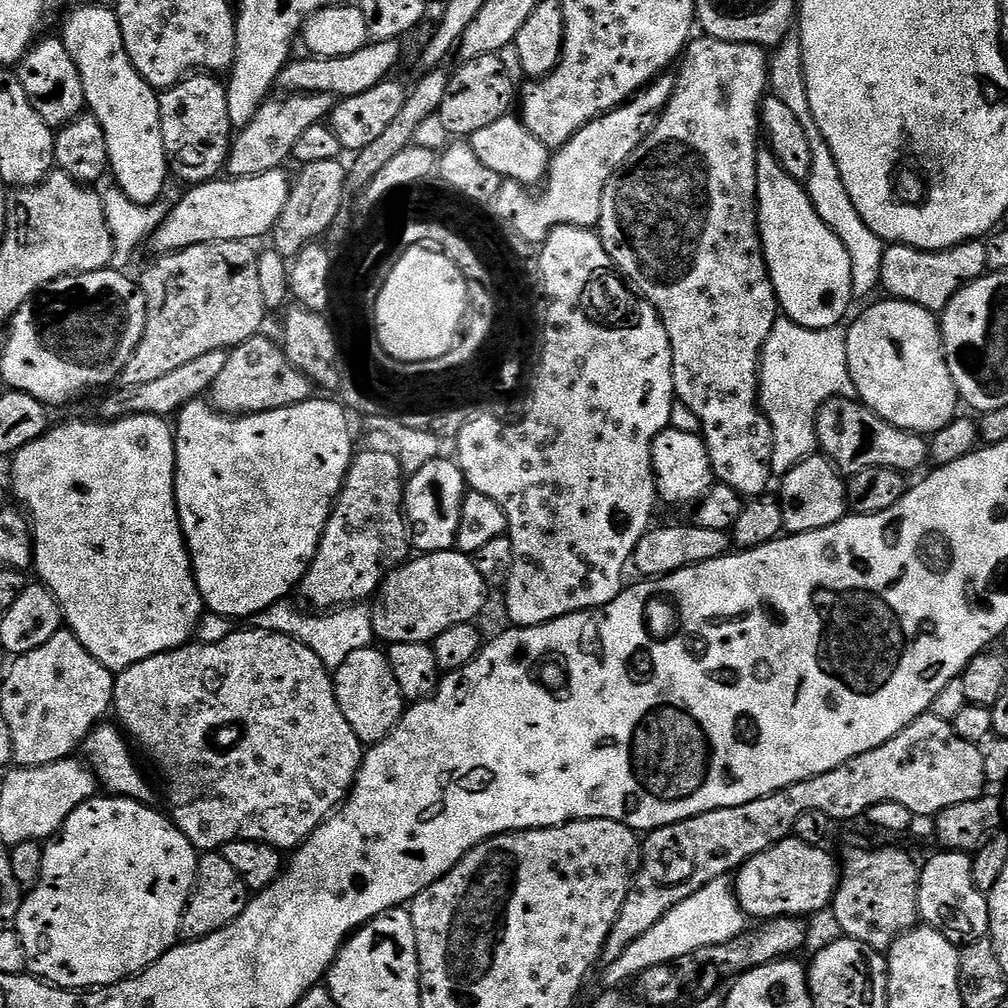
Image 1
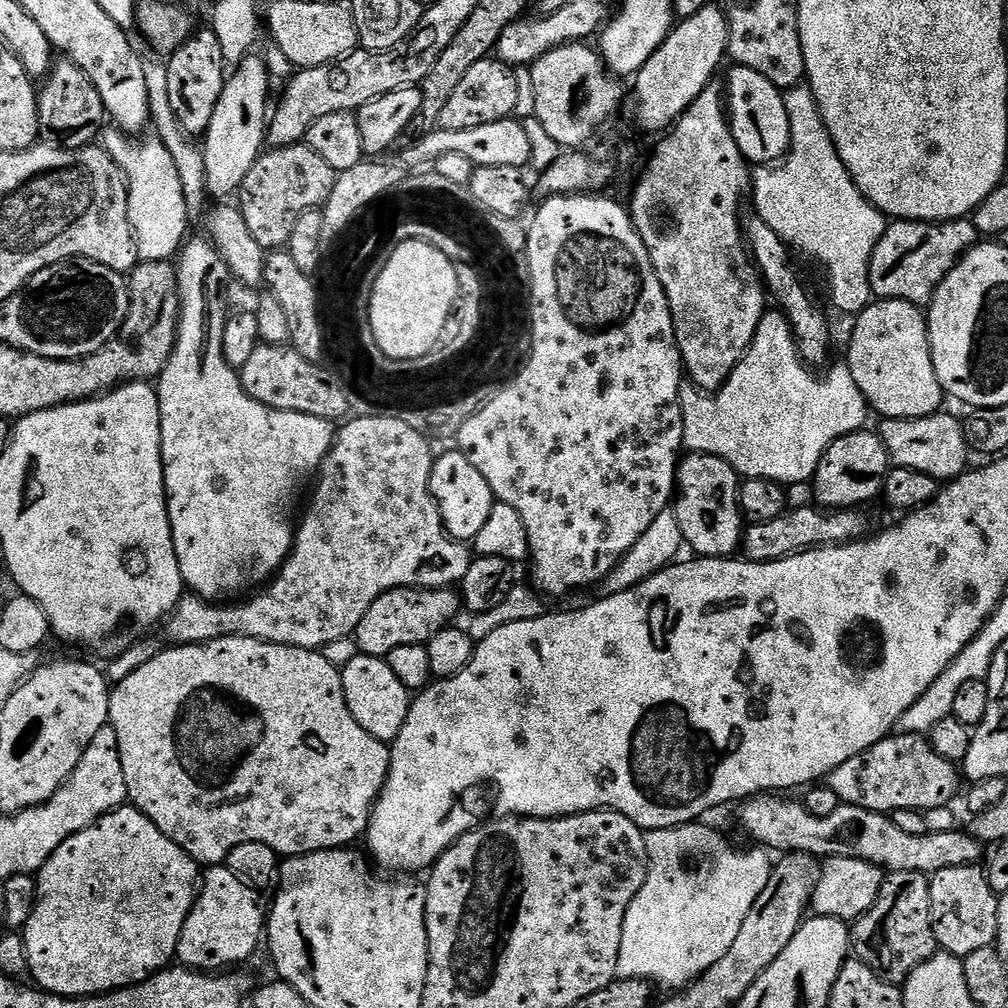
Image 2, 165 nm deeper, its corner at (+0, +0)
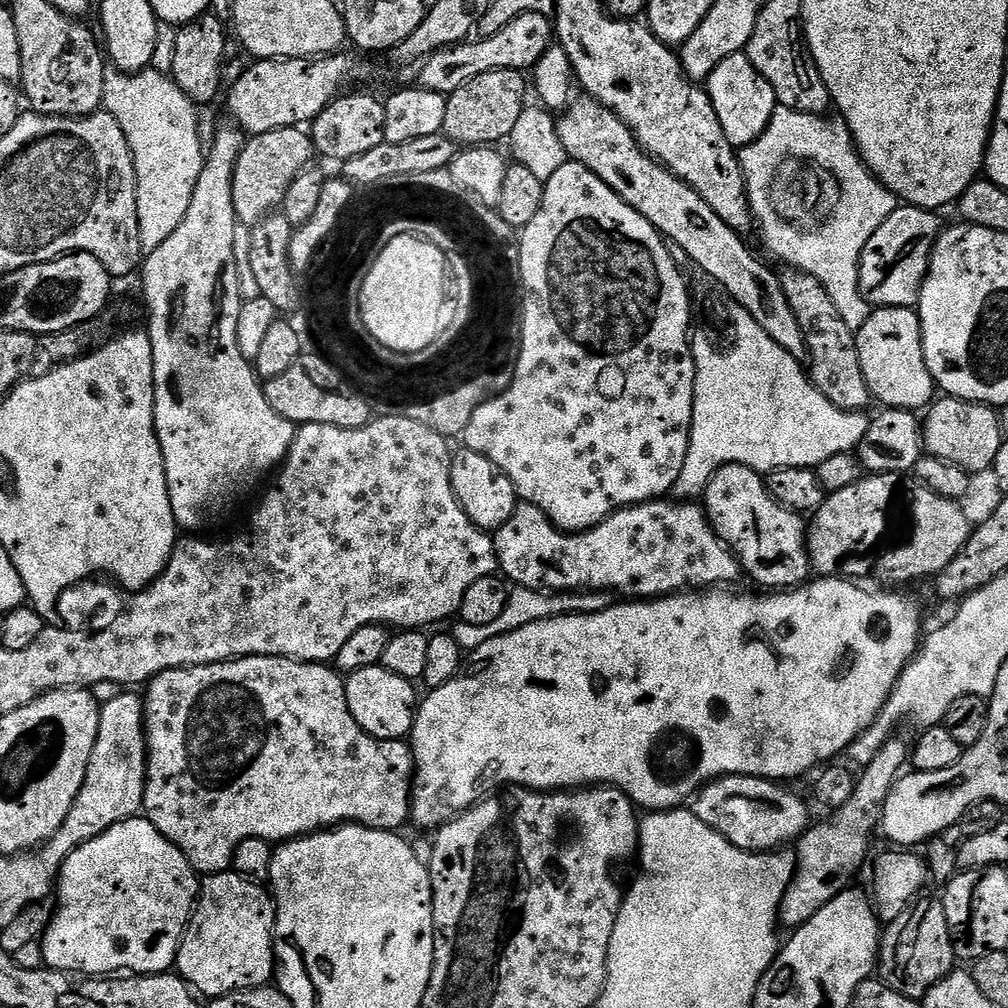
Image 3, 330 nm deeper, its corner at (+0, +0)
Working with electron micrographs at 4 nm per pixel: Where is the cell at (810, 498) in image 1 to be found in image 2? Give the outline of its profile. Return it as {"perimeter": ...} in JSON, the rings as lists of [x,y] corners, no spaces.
{"perimeter":[[[861,430],[838,438],[824,451],[816,474],[810,483],[816,492],[815,503],[825,510],[838,508],[859,509],[860,504],[881,495],[884,479],[890,471],[890,457],[884,440],[875,431]]]}

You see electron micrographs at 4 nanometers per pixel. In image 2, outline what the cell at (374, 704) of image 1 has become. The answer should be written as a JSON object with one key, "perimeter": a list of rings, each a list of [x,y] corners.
{"perimeter":[[[358,654],[342,669],[340,677],[346,694],[346,706],[350,706],[354,722],[358,722],[358,726],[362,726],[362,730],[366,730],[366,734],[374,738],[385,742],[396,740],[408,717],[413,697],[408,688],[398,682],[387,659]]]}

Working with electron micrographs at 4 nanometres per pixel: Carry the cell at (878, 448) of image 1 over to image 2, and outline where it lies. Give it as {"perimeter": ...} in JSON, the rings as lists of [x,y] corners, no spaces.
{"perimeter":[[[941,410],[932,416],[909,420],[881,419],[878,434],[884,440],[891,463],[897,468],[909,468],[922,474],[930,474],[937,482],[947,482],[964,475],[969,467],[968,439],[963,423],[959,419],[956,421],[954,417],[947,416],[946,412]]]}

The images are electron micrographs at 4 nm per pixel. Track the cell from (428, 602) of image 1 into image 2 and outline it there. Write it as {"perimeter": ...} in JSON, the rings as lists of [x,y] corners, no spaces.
{"perimeter":[[[395,588],[382,594],[362,614],[354,633],[357,649],[365,656],[387,658],[394,646],[427,645],[434,634],[449,627],[462,612],[462,597],[452,588]]]}

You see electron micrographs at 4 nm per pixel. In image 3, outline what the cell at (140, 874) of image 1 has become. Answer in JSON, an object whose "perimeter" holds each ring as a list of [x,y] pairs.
{"perimeter":[[[133,818],[110,826],[90,842],[78,846],[78,850],[71,852],[66,858],[66,862],[60,867],[58,883],[54,892],[57,897],[60,895],[60,905],[55,905],[52,918],[48,921],[48,929],[44,931],[42,937],[44,962],[47,967],[56,968],[60,972],[83,974],[88,978],[108,978],[113,974],[164,974],[175,965],[184,932],[188,929],[189,920],[192,919],[198,899],[198,873],[195,868],[190,866],[190,862],[184,857],[182,850],[173,846],[149,820]]]}

